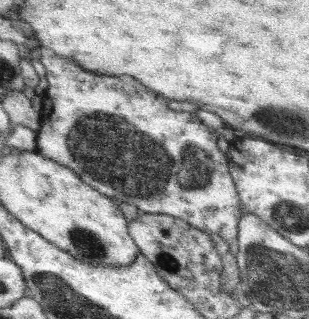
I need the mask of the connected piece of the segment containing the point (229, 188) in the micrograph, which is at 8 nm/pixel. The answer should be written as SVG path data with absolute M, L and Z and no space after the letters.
M42 52L39 59L47 70L47 81L49 87L43 94L43 103L40 115L41 129L38 131L38 147L37 150L46 156L47 159L55 160L55 163L61 163L65 167L71 168L77 175L103 195L111 196L119 202L127 202L138 207L141 213L167 214L186 220L193 227L201 227L203 231L211 231L217 233L219 237L223 237L229 244L229 252L237 256L238 246L238 223L241 221L243 213L241 213L241 205L239 205L239 197L237 197L237 187L234 184L233 175L231 175L229 162L223 153L217 147L217 139L219 134L217 129L207 127L195 114L183 111L172 111L168 107L168 99L162 95L157 95L153 91L149 91L147 87L143 87L137 79L125 76L101 75L91 71L86 71L82 65L77 64L73 59L65 59L63 57L54 56L49 53Z

